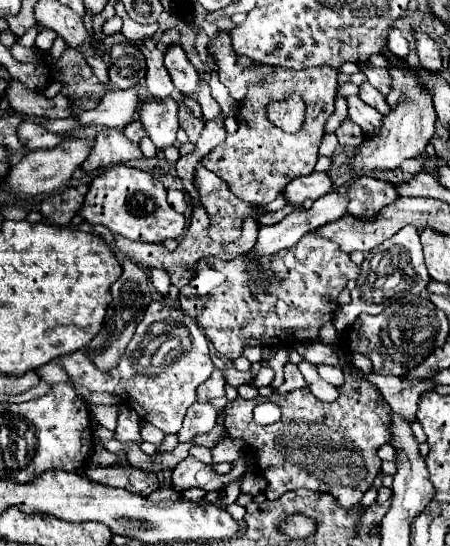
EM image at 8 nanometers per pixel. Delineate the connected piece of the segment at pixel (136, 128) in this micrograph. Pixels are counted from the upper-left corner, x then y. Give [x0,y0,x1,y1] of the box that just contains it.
[124,120,146,142]

